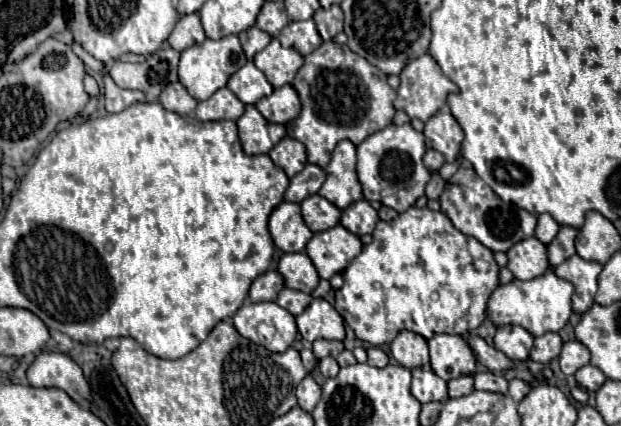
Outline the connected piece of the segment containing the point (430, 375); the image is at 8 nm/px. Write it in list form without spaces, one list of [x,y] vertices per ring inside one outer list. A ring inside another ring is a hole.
[[[419,367],[413,369],[411,393],[421,403],[429,403],[429,401],[445,403],[449,399],[447,381],[437,377],[433,371],[425,371],[425,369],[419,369]]]

